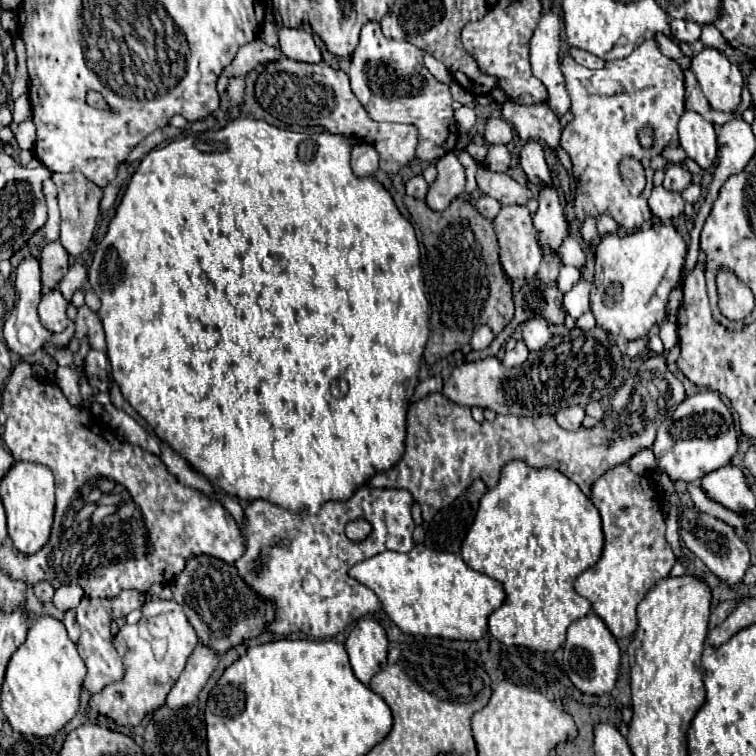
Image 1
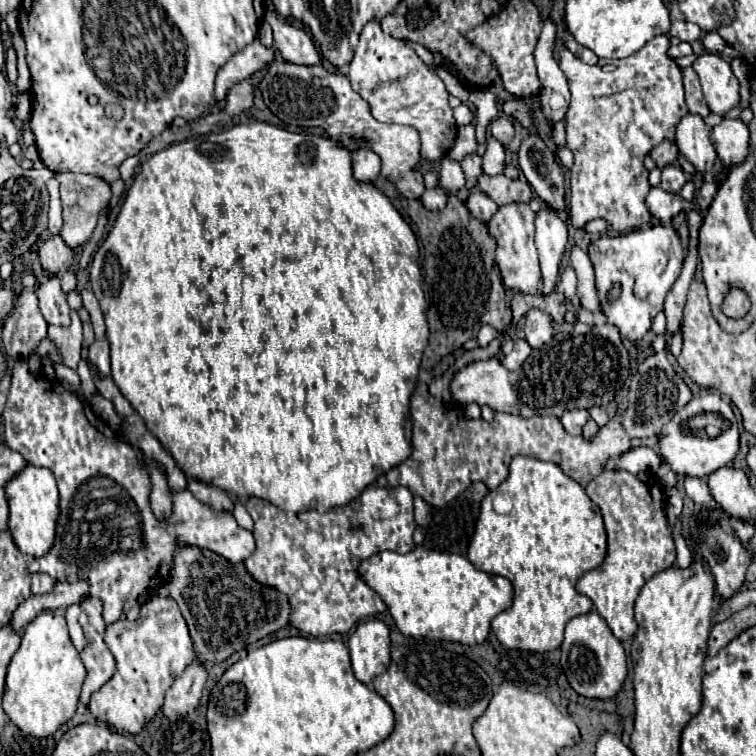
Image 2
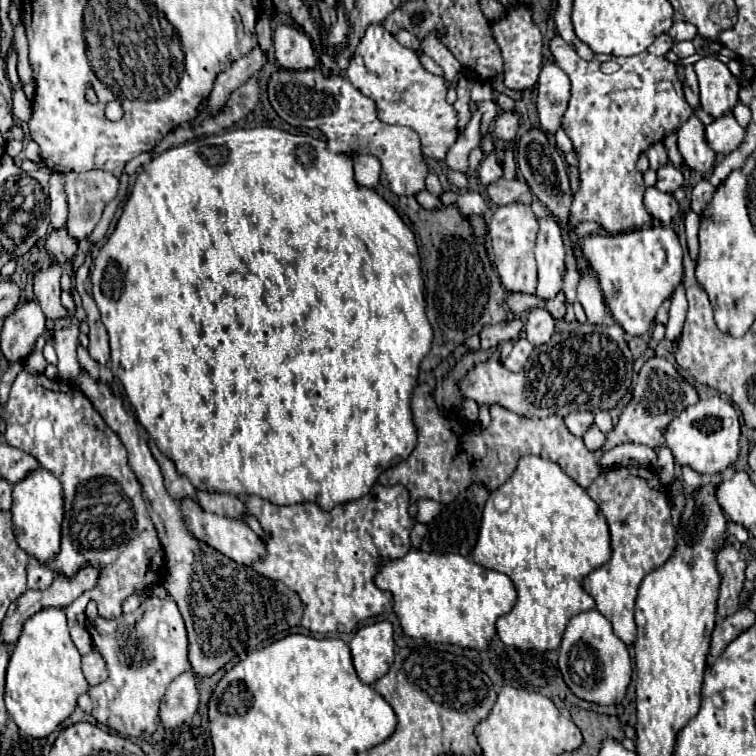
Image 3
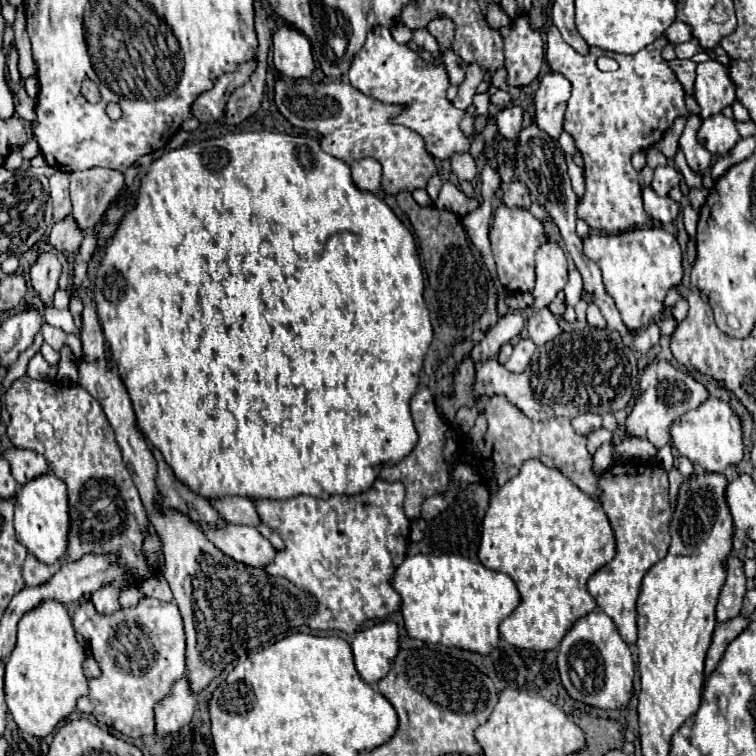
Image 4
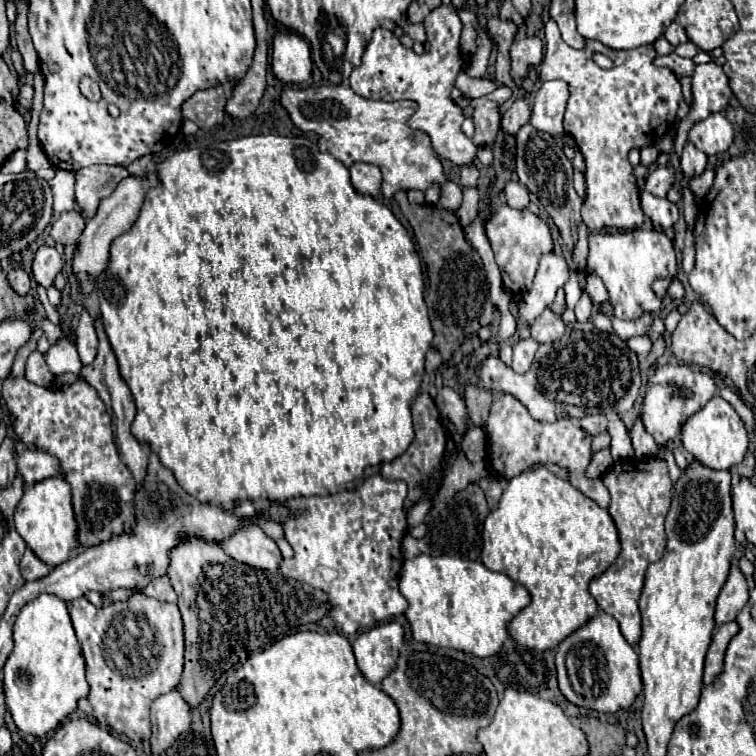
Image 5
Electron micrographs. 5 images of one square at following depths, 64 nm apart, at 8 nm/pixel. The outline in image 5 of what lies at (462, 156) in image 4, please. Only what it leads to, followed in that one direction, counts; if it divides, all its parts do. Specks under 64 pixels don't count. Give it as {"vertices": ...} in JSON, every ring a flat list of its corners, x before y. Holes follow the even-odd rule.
{"vertices":[[476,164,460,166,460,182,462,182,462,186,476,186,476,180,478,180]]}

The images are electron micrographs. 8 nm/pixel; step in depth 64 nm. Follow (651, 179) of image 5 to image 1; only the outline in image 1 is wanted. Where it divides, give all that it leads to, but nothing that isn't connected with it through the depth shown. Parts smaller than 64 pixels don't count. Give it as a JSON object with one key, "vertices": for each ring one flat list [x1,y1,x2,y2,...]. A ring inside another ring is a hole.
{"vertices":[[670,164,668,166,666,180,664,180,666,190,682,192,690,184,692,184,692,174,690,174,690,170,686,166,682,166,682,164]]}

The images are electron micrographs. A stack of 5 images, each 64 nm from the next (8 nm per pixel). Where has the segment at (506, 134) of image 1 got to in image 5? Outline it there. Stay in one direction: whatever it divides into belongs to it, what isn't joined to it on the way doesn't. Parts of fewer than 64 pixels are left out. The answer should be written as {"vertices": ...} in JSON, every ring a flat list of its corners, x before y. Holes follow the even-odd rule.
{"vertices":[[516,100,508,112,500,116,500,124,506,134,516,136,516,132,530,120,530,108,524,100]]}

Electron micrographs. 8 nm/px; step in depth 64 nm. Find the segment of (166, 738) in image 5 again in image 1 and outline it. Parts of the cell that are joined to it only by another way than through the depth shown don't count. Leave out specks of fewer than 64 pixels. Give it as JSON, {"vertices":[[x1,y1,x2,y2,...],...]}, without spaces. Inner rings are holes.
{"vertices":[[198,642,198,646,194,648,194,652,186,662,184,672,180,674,178,682,172,686,166,704,170,708,190,706,196,700,202,686,206,684,206,680,210,678,210,674,214,672,214,668,218,666,218,662,220,662,220,654,214,648]]}

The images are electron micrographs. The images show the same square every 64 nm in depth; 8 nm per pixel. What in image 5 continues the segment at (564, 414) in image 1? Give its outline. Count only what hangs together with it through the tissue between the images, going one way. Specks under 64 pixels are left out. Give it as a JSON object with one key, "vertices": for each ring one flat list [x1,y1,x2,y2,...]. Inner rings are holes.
{"vertices":[[602,414,584,416,584,418,580,418,580,428,592,436,598,432,606,432,606,416,602,416]]}

